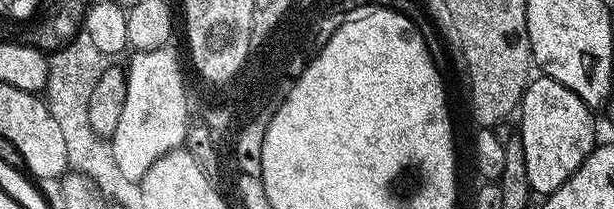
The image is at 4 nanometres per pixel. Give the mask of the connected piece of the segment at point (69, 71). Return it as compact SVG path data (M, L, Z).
M78 32L72 41L68 42L58 53L50 52L49 58L49 84L47 86L47 104L51 115L55 115L55 123L59 123L59 128L63 130L63 140L67 142L67 159L69 164L77 161L73 169L81 165L78 173L84 169L89 169L86 177L90 181L94 177L101 177L109 189L125 189L129 193L129 181L119 171L119 167L113 158L112 148L103 143L95 131L91 131L91 119L87 117L87 107L91 103L91 91L95 91L95 83L103 75L107 68L107 57L102 54L93 43L87 32Z

